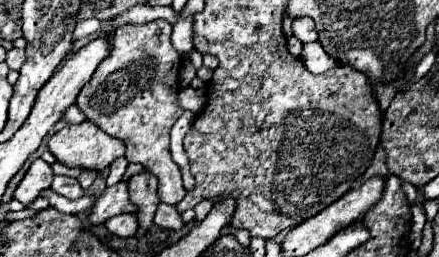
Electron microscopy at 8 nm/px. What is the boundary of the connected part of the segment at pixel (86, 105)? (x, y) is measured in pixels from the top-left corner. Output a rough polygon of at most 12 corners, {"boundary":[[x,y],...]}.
{"boundary":[[124,24],[76,104],[158,176],[170,156],[180,54],[172,24]]}

